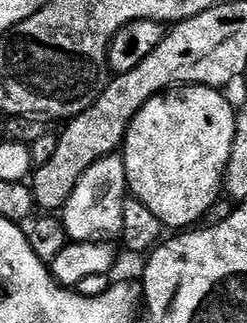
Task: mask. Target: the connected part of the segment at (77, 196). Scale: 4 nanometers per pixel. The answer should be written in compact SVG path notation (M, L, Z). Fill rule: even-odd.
M113 153L97 159L76 181L66 206L60 211L62 224L71 240L92 241L97 237L114 237L121 232L124 201L128 195L126 173L125 158Z

